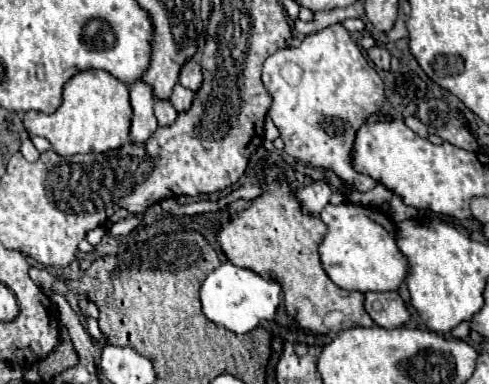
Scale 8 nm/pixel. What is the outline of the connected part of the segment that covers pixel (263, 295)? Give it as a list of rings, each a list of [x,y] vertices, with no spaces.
[[[226,261],[204,279],[200,289],[200,301],[204,315],[210,321],[228,331],[244,335],[254,331],[262,321],[274,319],[276,307],[280,303],[280,283]]]

